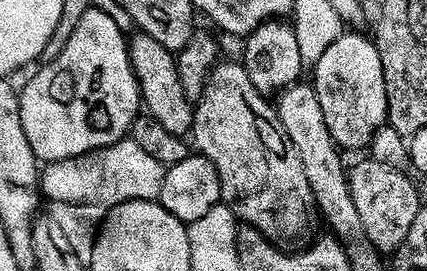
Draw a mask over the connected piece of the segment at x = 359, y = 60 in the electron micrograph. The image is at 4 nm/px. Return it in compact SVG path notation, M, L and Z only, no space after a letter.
M351 29L339 35L325 53L313 65L315 80L313 86L317 93L317 101L321 101L321 113L325 117L325 125L333 137L336 147L355 151L358 147L366 148L370 144L374 133L379 127L387 123L387 90L385 89L385 77L381 69L381 57L374 42L367 39L358 30Z

